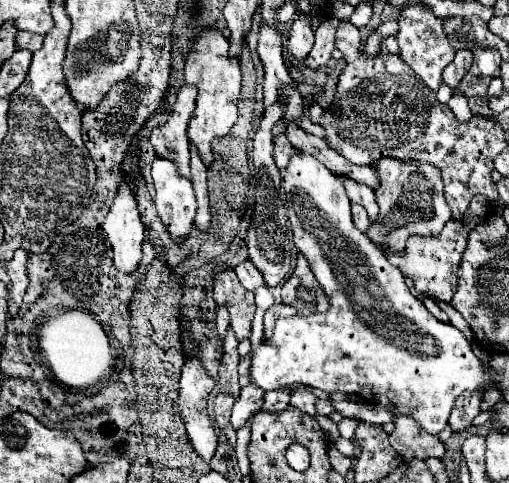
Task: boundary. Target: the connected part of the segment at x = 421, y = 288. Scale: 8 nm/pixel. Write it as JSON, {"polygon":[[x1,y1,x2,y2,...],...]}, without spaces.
{"polygon":[[450,220,444,224,444,228,438,236,408,238,406,254,392,254,388,250,388,246,384,246,384,250,386,250,390,264,394,264,406,278,410,278,414,282,414,288,420,296,430,296,440,302,450,302,450,298,458,286,456,272,460,266,460,258,466,250,466,238,468,238,470,230,472,230,472,224,464,224,462,220]]}

